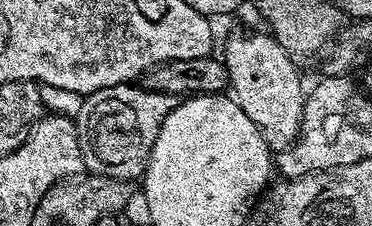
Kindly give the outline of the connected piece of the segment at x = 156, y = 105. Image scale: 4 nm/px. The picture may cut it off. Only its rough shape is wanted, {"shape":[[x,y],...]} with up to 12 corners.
{"shape":[[123,83],[74,117],[85,170],[141,178],[173,96]]}

